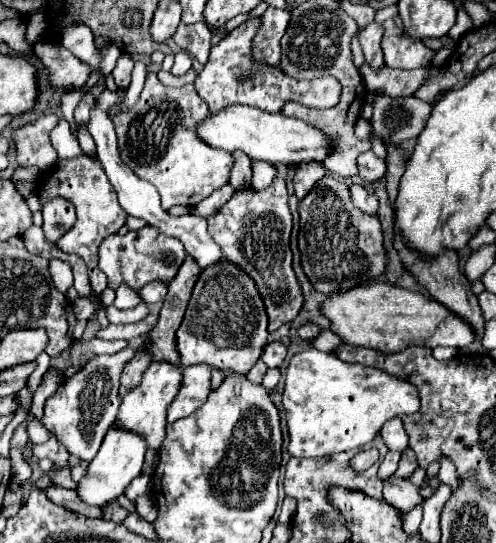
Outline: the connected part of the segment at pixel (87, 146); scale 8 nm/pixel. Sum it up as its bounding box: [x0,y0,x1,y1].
[77,125,96,156]

